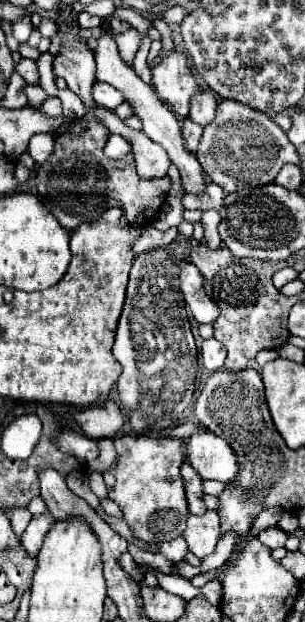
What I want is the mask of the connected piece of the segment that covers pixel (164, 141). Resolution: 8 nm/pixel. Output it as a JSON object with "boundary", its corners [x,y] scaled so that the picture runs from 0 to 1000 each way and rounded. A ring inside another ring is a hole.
{"boundary":[[[334,31],[334,40],[341,43],[341,53],[315,63],[315,127],[321,130],[341,130],[341,133],[361,133],[367,140],[387,140],[387,146],[407,153],[407,159],[426,166],[433,178],[446,188],[459,188],[466,195],[466,211],[498,223],[511,227],[518,233],[538,236],[538,243],[551,246],[557,259],[584,268],[590,275],[590,285],[597,285],[597,297],[603,297],[603,307],[610,310],[662,310],[669,304],[669,275],[649,262],[649,256],[636,252],[636,246],[616,246],[610,236],[603,236],[603,223],[597,223],[597,214],[590,214],[590,195],[570,188],[570,182],[531,166],[518,162],[518,156],[505,153],[498,140],[479,137],[426,105],[413,105],[387,85],[387,72],[374,69],[374,59],[361,53],[361,40],[354,40],[354,31]]]}

